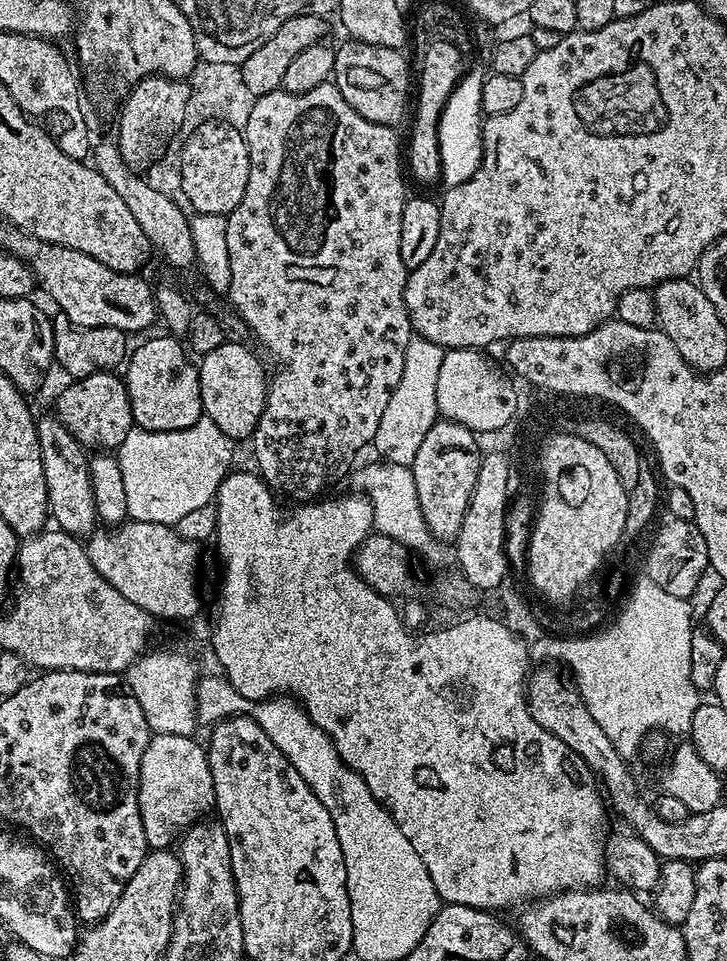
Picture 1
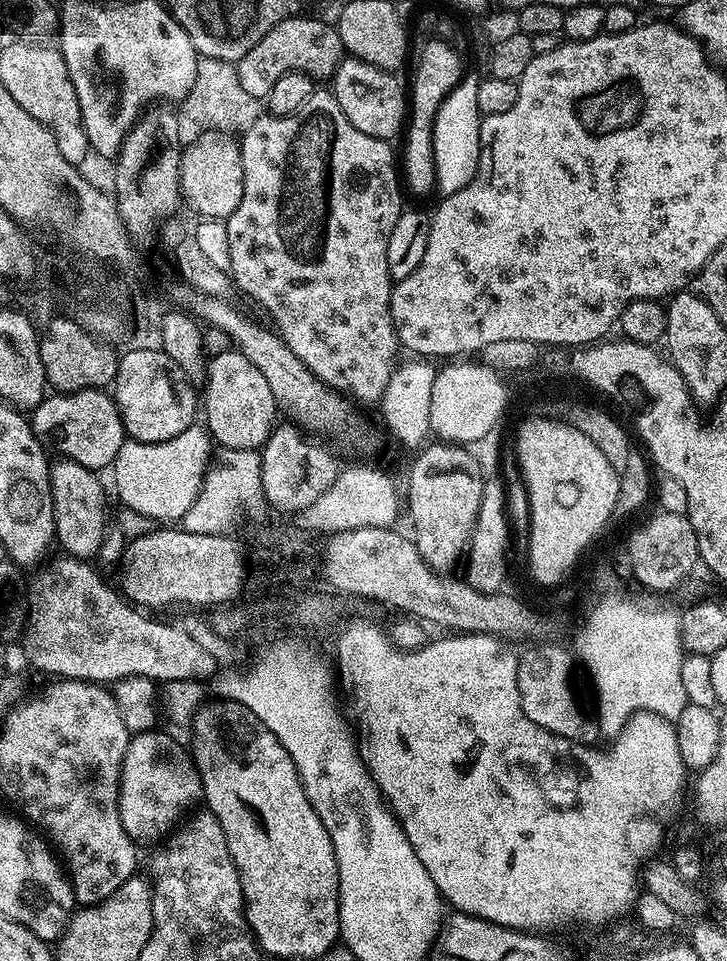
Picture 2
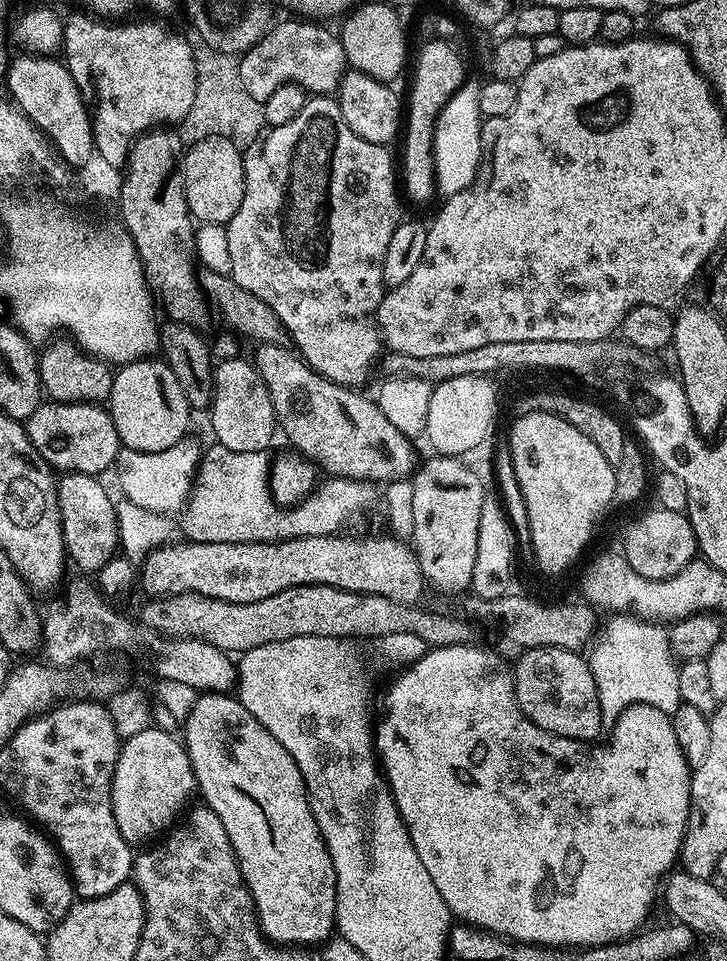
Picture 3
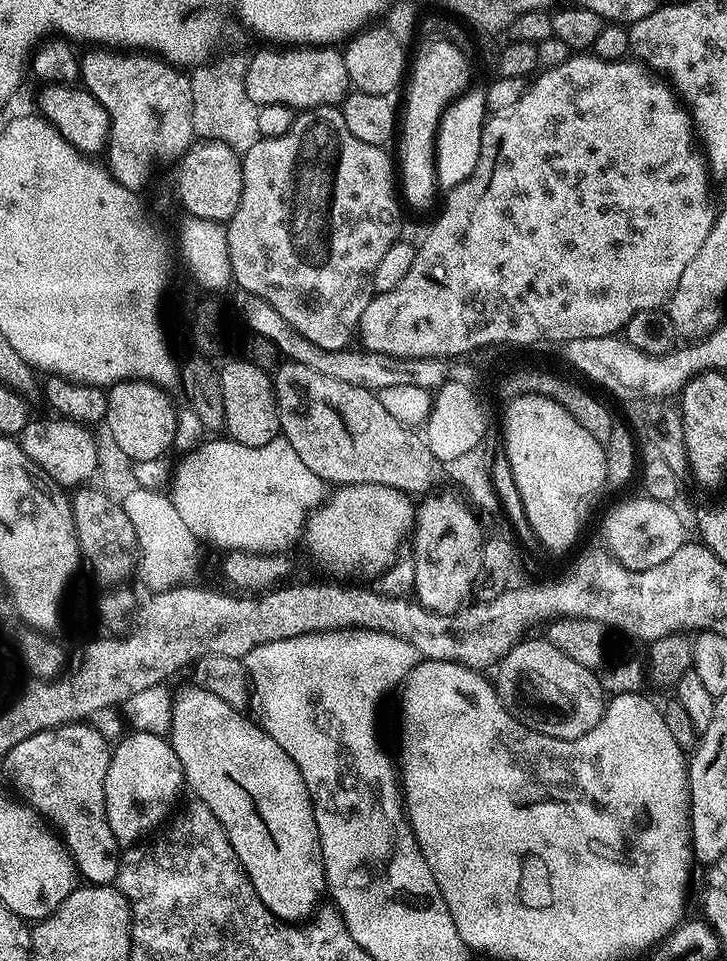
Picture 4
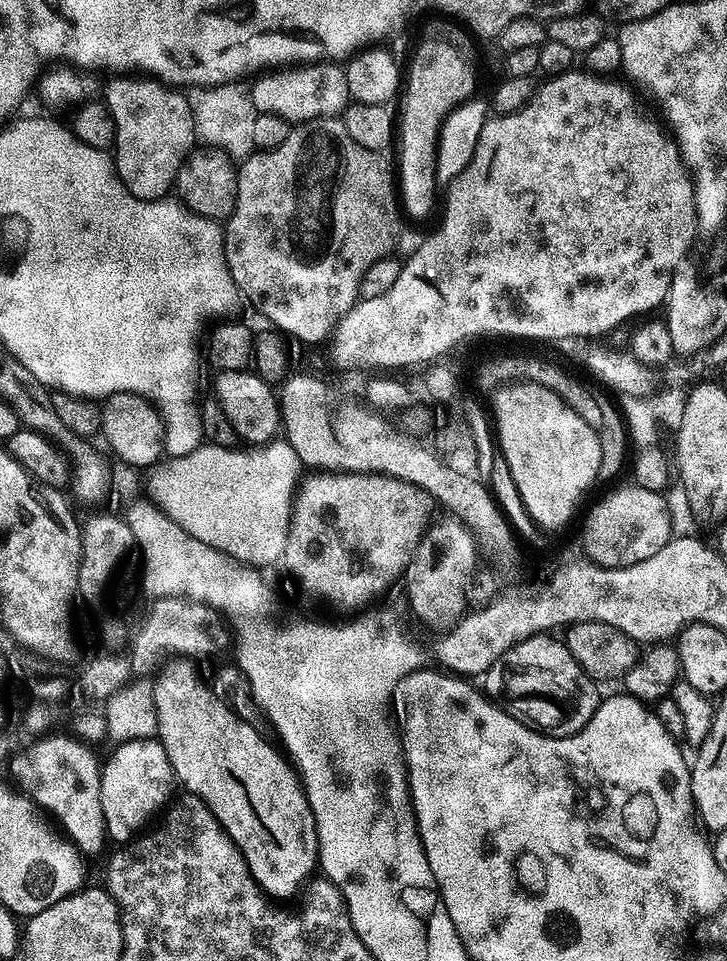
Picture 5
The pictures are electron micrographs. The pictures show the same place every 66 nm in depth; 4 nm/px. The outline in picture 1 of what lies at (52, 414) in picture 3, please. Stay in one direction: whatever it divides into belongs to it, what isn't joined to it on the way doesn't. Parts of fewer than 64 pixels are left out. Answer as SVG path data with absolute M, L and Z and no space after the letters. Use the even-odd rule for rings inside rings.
M115 371L95 372L68 382L56 396L54 415L88 450L116 450L134 427L128 391Z

